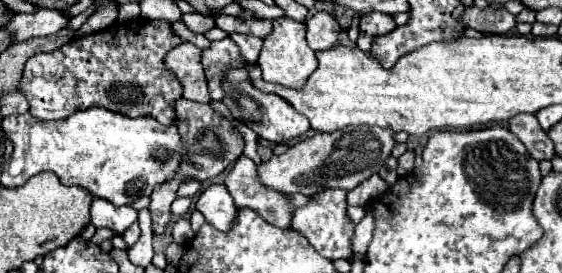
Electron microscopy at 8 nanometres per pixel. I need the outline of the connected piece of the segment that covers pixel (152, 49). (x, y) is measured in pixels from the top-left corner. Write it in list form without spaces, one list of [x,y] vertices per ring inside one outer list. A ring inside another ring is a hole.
[[[144,20],[141,24],[116,22],[106,30],[88,36],[76,36],[54,52],[34,54],[26,62],[20,90],[30,102],[30,114],[38,120],[60,120],[72,112],[102,106],[106,110],[126,114],[128,118],[152,116],[160,124],[170,126],[176,120],[174,104],[178,98],[182,98],[182,84],[178,82],[176,74],[164,66],[164,58],[172,48],[180,44],[184,44],[184,40],[172,32],[172,22],[168,20]]]

